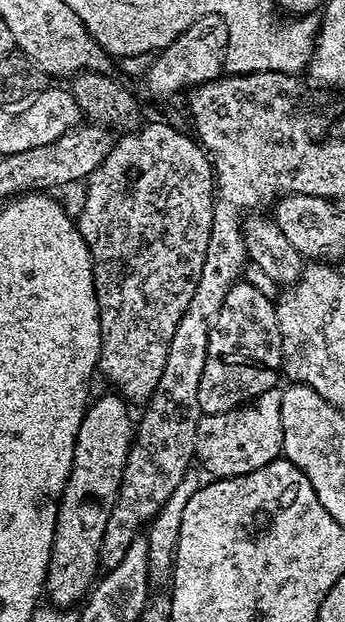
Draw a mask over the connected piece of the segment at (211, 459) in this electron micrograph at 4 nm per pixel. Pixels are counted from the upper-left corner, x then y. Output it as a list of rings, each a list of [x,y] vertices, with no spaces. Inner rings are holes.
[[[276,388],[263,392],[247,405],[221,415],[204,414],[197,424],[195,456],[198,465],[203,465],[211,473],[212,479],[236,478],[265,464],[274,462],[283,453],[283,433],[281,432],[281,396],[283,390]]]

